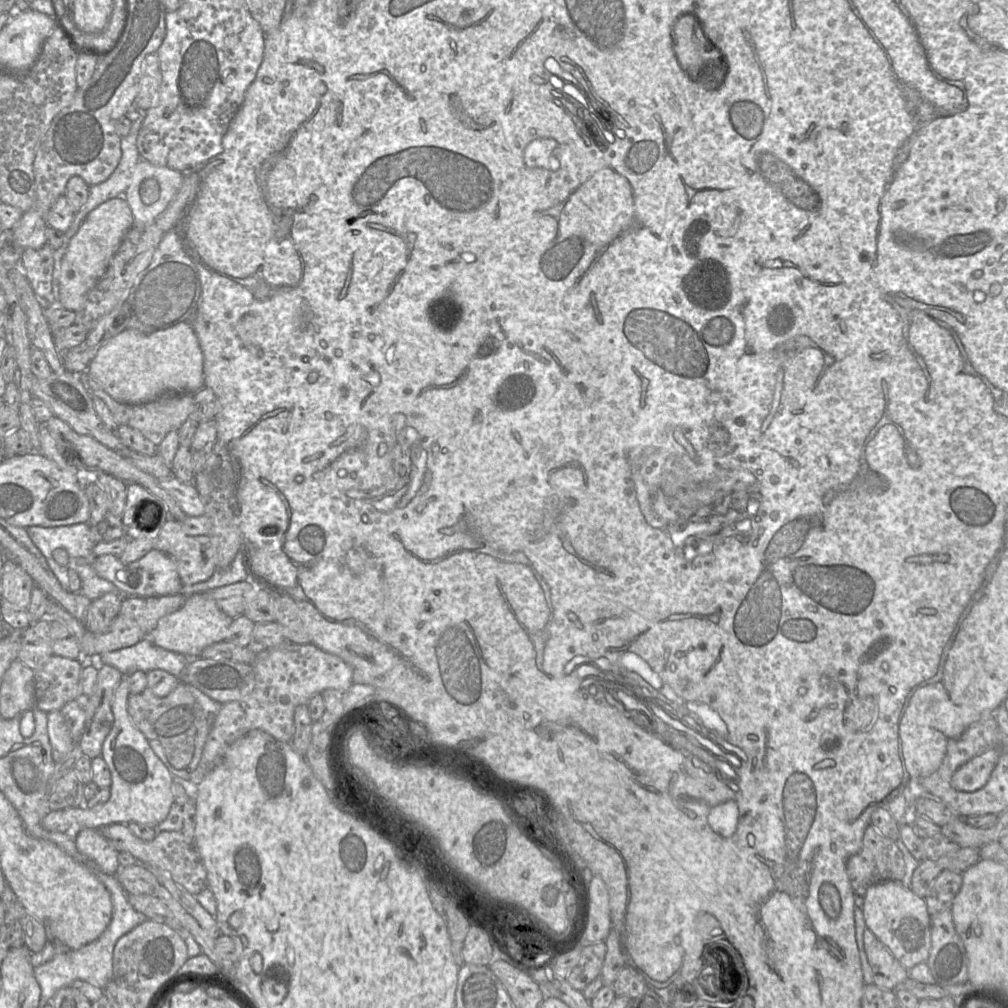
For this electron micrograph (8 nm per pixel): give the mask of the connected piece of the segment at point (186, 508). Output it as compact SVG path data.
M172 475L158 480L158 485L176 500L186 516L196 517L205 514L204 504L193 484L185 484Z

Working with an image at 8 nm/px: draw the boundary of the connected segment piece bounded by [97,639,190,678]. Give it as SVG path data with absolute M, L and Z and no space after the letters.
M148 639L127 648L100 654L97 658L99 663L113 666L124 675L161 669L178 678L190 660L184 655L157 647Z

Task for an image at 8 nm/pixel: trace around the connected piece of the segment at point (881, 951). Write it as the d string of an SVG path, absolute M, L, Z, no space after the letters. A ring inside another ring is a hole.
M868 929L863 931L863 945L873 971L873 982L879 988L894 990L908 976L907 970L888 948Z

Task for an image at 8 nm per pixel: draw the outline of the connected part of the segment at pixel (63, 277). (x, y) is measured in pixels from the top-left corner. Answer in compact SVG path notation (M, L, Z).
M124 197L107 200L94 208L71 238L61 260L57 280L53 280L56 304L77 312L88 294L105 274L125 235L133 228L133 214Z

